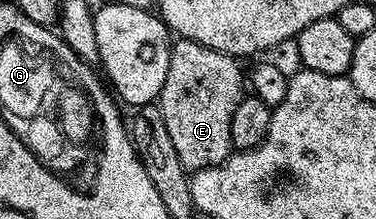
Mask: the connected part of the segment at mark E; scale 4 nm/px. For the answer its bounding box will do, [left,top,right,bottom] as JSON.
[157,38,245,170]

